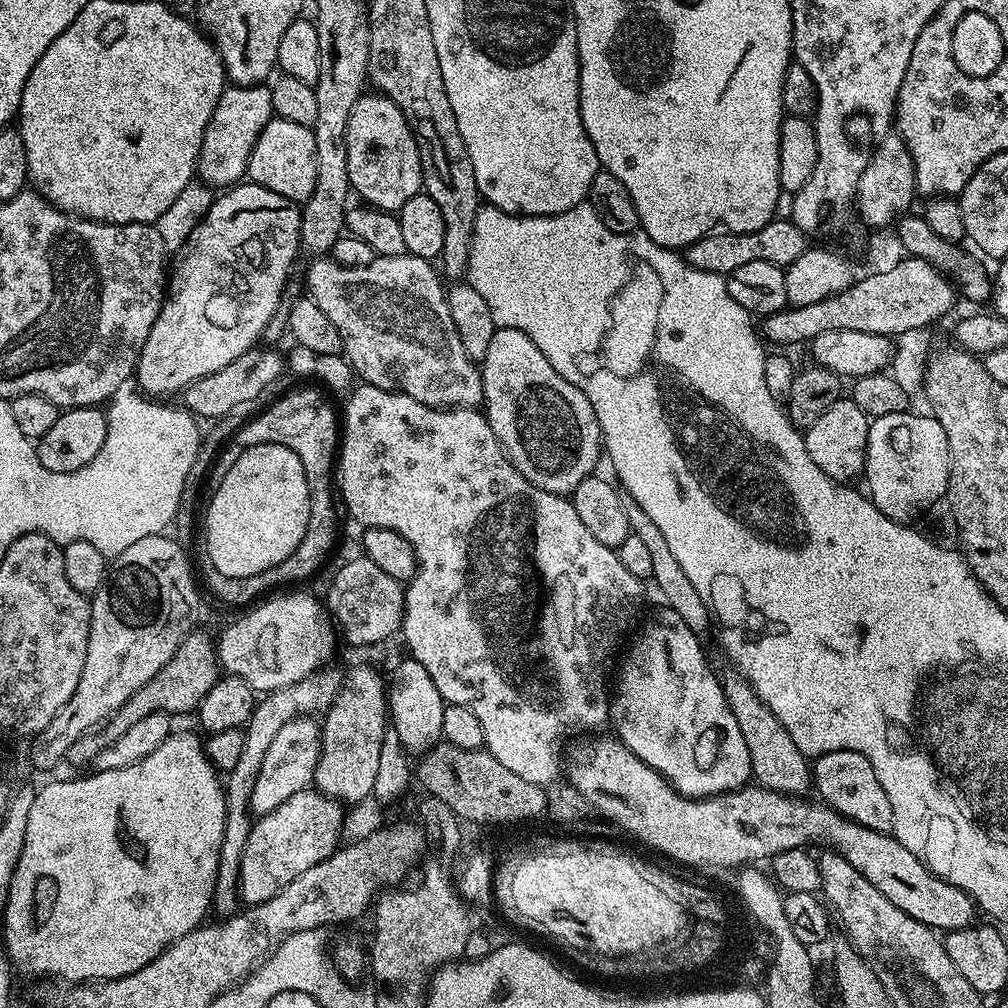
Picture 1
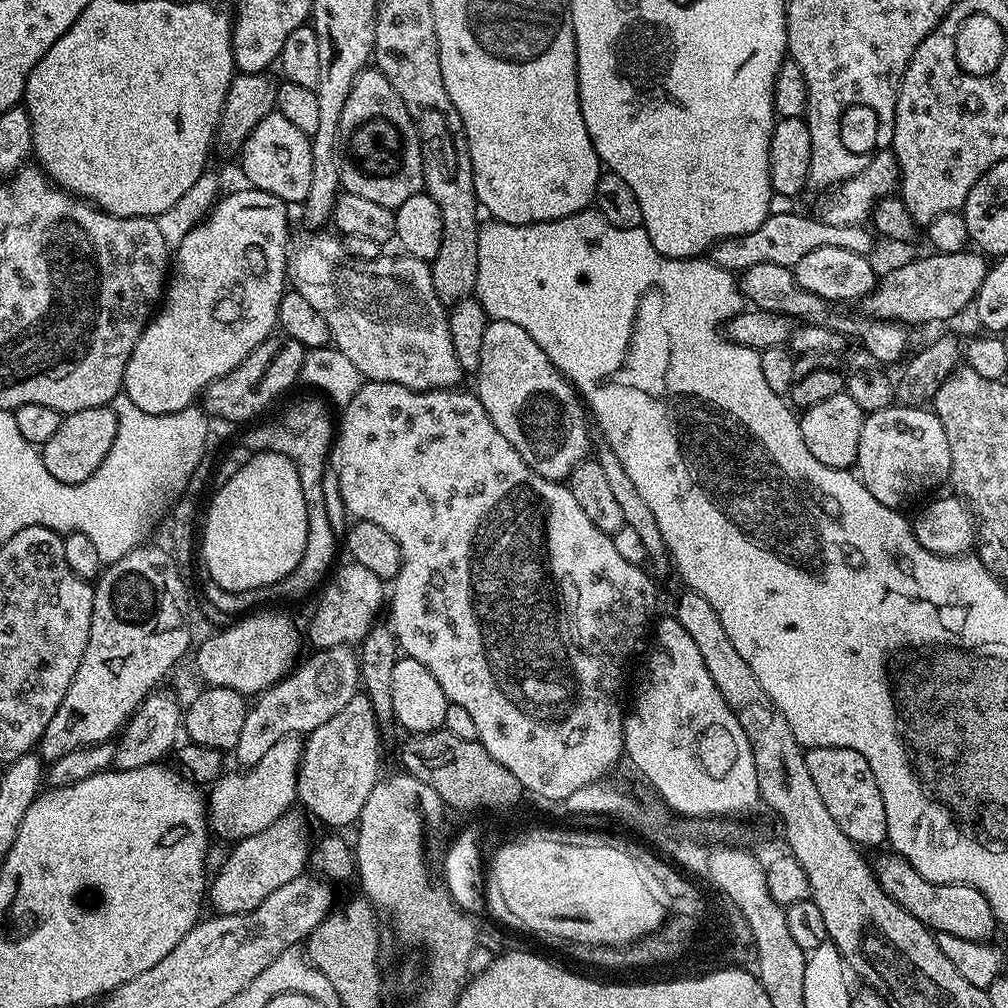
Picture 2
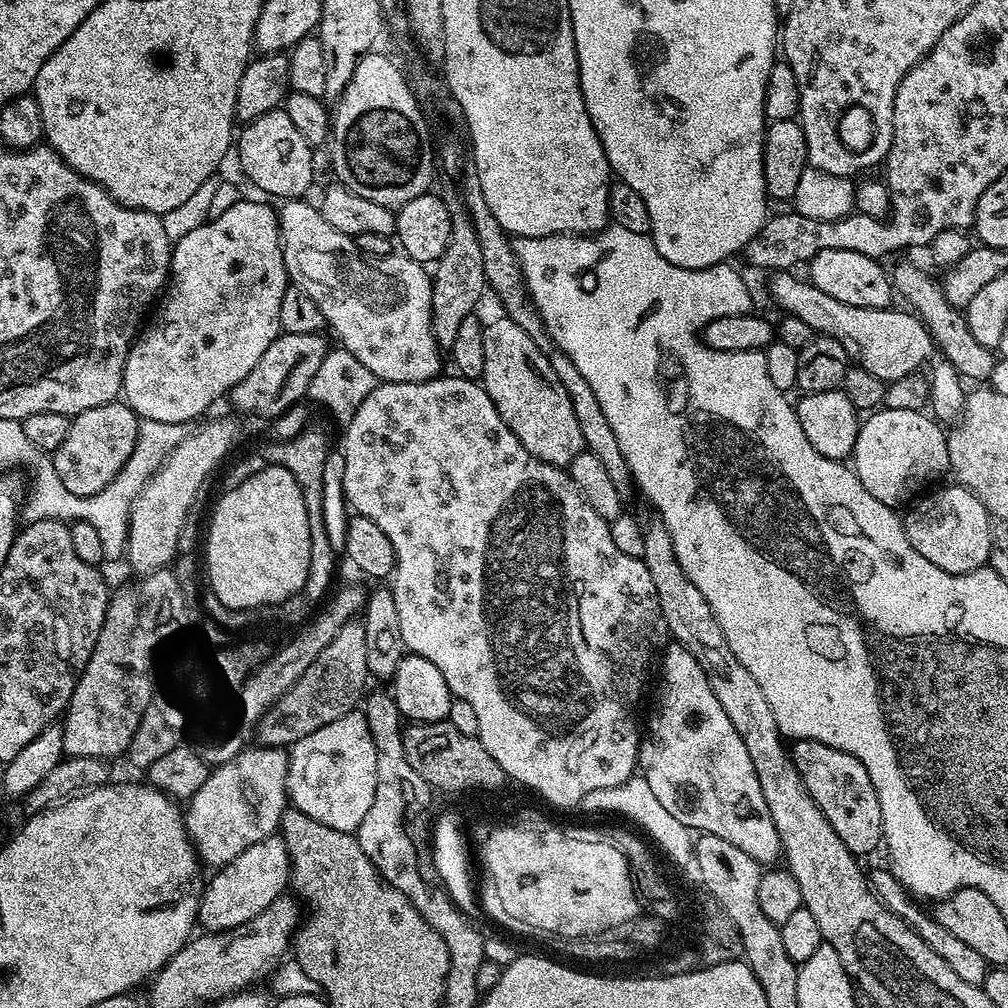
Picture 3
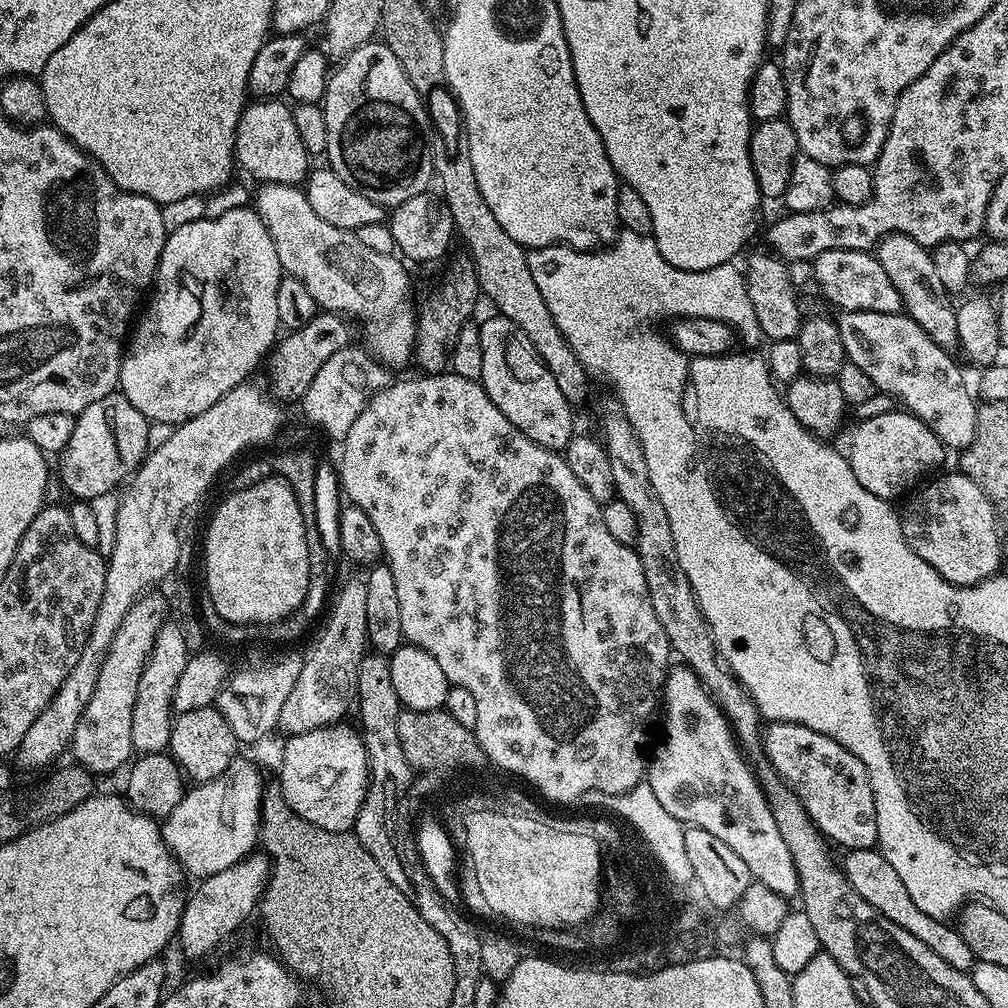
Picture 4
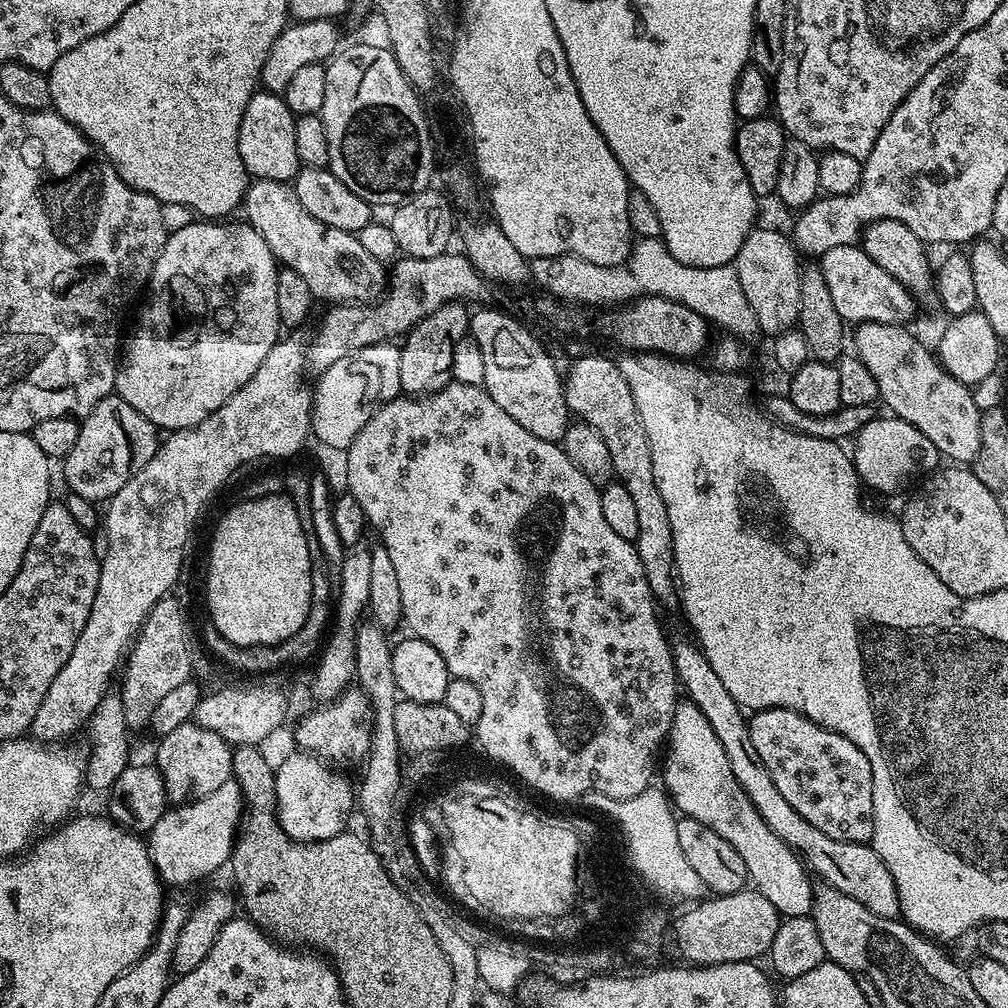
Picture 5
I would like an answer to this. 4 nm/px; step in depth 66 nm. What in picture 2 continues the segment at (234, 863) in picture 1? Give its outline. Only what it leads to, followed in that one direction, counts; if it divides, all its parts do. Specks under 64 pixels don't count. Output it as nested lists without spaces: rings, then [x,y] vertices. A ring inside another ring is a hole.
[[[334,647],[316,650],[308,661],[292,669],[284,679],[259,693],[251,701],[246,722],[242,725],[242,734],[238,734],[238,742],[234,755],[244,770],[251,770],[274,746],[274,742],[284,740],[288,736],[297,738],[318,730],[322,722],[330,722],[350,698],[361,691],[360,661],[351,647]]]

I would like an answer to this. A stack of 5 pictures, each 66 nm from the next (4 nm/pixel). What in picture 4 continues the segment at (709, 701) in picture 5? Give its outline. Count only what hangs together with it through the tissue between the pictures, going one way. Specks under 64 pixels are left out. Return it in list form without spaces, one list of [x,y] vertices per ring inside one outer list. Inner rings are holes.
[[[853,848],[845,856],[848,856],[842,860],[842,871],[845,878],[850,882],[850,886],[854,886],[854,890],[859,896],[866,898],[866,902],[870,902],[870,906],[874,906],[874,910],[878,910],[878,914],[886,914],[886,918],[890,918],[890,922],[898,922],[898,926],[902,926],[902,930],[910,930],[910,934],[914,934],[914,938],[918,938],[918,942],[930,946],[930,950],[934,950],[934,954],[938,954],[938,958],[942,958],[942,962],[954,966],[954,970],[971,973],[974,957],[966,938],[962,938],[959,927],[952,925],[951,928],[947,919],[936,920],[930,914],[918,910],[918,906],[914,906],[914,898],[910,898],[906,886],[902,886],[902,878],[898,878],[894,866],[890,866],[890,862],[886,862],[886,858],[879,850]]]

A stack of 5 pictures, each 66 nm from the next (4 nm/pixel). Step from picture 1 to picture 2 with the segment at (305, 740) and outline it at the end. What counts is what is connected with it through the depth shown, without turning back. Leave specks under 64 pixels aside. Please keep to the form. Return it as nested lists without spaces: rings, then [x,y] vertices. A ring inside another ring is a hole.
[[[288,736],[274,742],[262,758],[241,780],[221,778],[211,785],[206,796],[208,822],[213,833],[224,831],[232,842],[245,840],[248,836],[266,830],[279,816],[284,815],[297,803],[296,787],[300,773],[300,759],[304,745],[297,737]]]

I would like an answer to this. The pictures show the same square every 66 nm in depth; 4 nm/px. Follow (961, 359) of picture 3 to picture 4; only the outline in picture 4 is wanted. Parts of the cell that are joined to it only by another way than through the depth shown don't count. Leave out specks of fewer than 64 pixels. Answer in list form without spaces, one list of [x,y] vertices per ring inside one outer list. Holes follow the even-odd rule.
[[[892,232],[884,237],[874,249],[876,261],[886,270],[886,278],[894,282],[894,290],[898,290],[903,311],[930,334],[934,342],[949,350],[955,349],[958,344],[956,336],[956,308],[948,305],[950,293],[944,289],[932,261],[932,253],[923,248],[914,238]]]

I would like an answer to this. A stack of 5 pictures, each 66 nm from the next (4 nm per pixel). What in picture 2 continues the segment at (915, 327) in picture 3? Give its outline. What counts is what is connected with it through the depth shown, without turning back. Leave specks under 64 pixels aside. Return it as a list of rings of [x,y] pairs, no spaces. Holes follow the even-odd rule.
[[[750,266],[745,272],[739,273],[738,283],[744,299],[753,308],[770,310],[774,314],[786,314],[795,321],[805,322],[817,328],[829,328],[832,332],[840,332],[845,338],[857,336],[860,344],[873,356],[875,363],[880,366],[889,366],[895,360],[905,359],[904,351],[908,348],[909,329],[903,324],[891,320],[873,320],[863,315],[847,316],[844,312],[835,312],[833,305],[823,300],[818,294],[810,294],[810,290],[802,290],[798,286],[795,271],[786,266]]]

